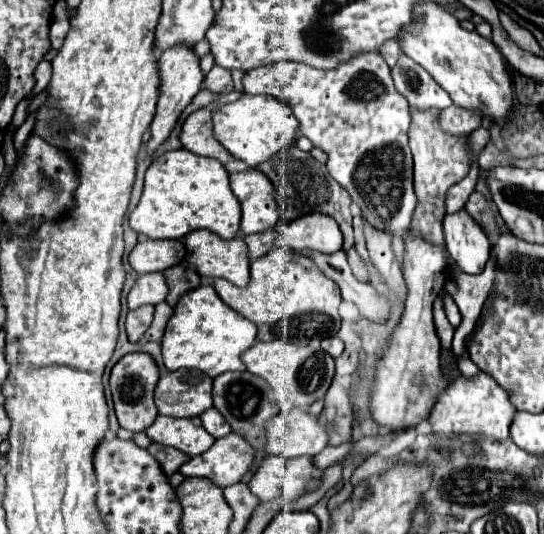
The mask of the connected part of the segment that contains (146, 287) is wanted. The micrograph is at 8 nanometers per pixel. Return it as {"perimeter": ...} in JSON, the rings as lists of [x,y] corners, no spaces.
{"perimeter":[[[162,273],[140,275],[128,293],[128,307],[138,309],[140,305],[158,305],[168,295],[168,283]]]}

